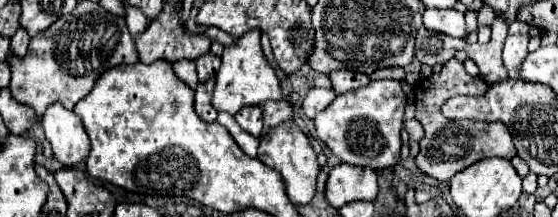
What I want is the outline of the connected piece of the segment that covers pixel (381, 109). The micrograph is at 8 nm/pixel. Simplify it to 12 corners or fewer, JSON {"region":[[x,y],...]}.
{"region":[[399,81],[337,95],[315,117],[343,163],[399,161]]}

